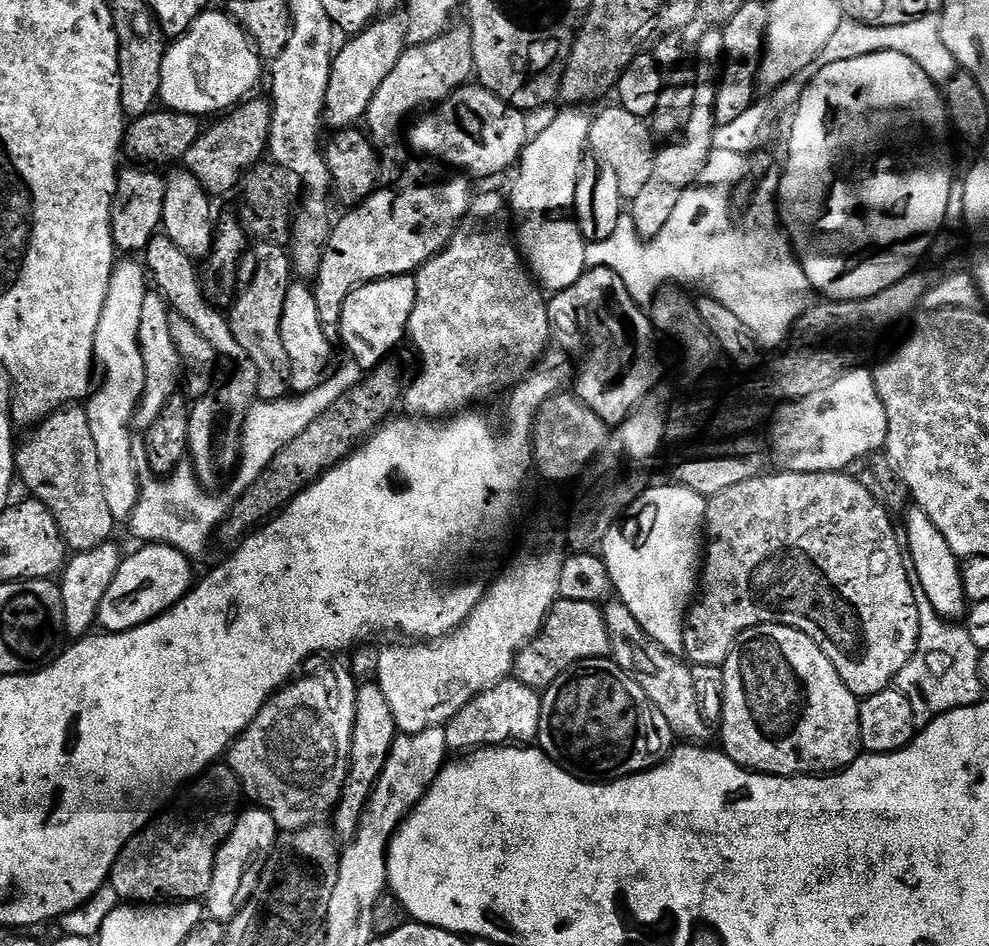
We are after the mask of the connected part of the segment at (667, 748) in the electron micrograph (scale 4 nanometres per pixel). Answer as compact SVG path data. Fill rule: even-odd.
M605 658L602 660L585 660L583 664L578 664L575 668L571 668L568 672L561 674L550 687L543 689L542 718L540 719L538 747L540 751L545 752L559 768L564 768L572 776L595 778L600 782L611 782L613 780L622 780L626 776L637 776L639 772L649 772L652 768L663 764L669 756L673 755L674 737L670 730L670 722L666 722L666 718L662 718L662 714L658 714L654 702L650 702L650 698L646 698L646 690L642 690L642 686L638 686L638 682L634 682L634 678L630 678L630 674L622 671L622 669L616 665L615 660Z

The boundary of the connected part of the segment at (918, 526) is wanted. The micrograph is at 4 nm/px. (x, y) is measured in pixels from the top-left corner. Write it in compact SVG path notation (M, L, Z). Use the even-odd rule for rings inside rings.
M915 506L909 507L908 516L908 540L906 536L906 556L914 562L914 570L918 570L918 579L922 581L922 590L926 590L926 598L930 598L930 606L945 621L956 622L965 615L966 601L962 590L962 574L960 573L961 561L950 550L950 542L942 538L938 526L930 522L930 514Z

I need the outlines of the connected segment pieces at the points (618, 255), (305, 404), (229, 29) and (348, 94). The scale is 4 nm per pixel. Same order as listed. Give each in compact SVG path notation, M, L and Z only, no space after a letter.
M722 150L721 152L713 151L711 160L706 162L706 166L695 180L694 184L688 187L678 200L677 207L674 209L674 215L670 218L670 222L666 222L665 229L662 234L658 234L652 240L644 240L639 234L631 215L622 214L618 218L618 226L614 226L614 234L610 234L610 238L605 240L591 241L586 247L586 265L588 268L609 268L614 270L614 274L618 274L618 278L622 278L622 282L626 282L626 290L630 290L630 294L636 299L636 303L641 306L651 305L659 290L665 286L683 286L685 289L693 290L697 288L697 293L707 294L726 306L733 314L738 314L743 322L749 326L751 336L756 342L759 351L772 350L783 344L784 339L788 336L788 327L791 324L799 325L801 321L807 317L810 309L813 307L814 289L810 281L806 278L806 274L802 270L799 259L794 255L794 249L791 239L783 227L782 220L778 215L778 180L775 175L768 176L756 188L756 193L752 196L752 205L748 208L748 213L744 216L741 224L736 224L736 220L732 217L732 191L735 190L736 184L740 184L744 180L744 175L748 172L749 157L742 154L730 154L730 150Z
M352 362L334 372L309 392L292 394L271 402L256 402L249 407L248 417L244 422L244 438L240 441L240 463L234 476L237 489L249 488L262 474L262 470L266 470L274 454L278 454L290 442L294 442L294 438L298 438L298 434L302 434L302 430L306 430L310 422L326 414L326 410L330 410L334 402L345 399L348 391L362 379L361 369Z
M204 11L187 32L167 45L159 97L165 109L197 118L205 118L211 112L224 114L237 107L260 80L262 57L247 32L227 11L212 11Z
M388 14L383 18L345 39L348 41L345 44L343 41L342 47L332 57L326 109L329 129L332 127L332 130L339 130L359 125L368 115L368 107L370 102L374 102L374 94L378 94L378 86L386 82L390 70L394 70L394 66L398 66L398 58L402 58L408 35L408 21L400 14Z

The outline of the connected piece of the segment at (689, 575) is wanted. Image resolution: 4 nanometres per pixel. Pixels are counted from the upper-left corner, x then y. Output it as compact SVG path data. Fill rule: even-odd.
M669 482L645 488L604 536L602 555L615 595L668 652L684 651L684 622L702 579L707 519L706 497Z

